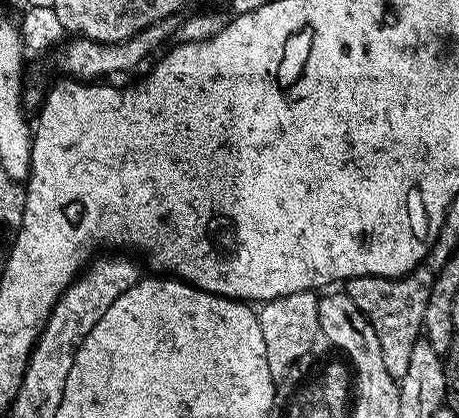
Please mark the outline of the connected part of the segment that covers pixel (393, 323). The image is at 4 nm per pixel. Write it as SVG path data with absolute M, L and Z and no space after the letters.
M407 273L403 277L350 277L345 283L345 292L353 303L369 319L381 343L381 363L394 381L402 383L405 371L409 371L409 355L421 339L415 329L415 277Z

